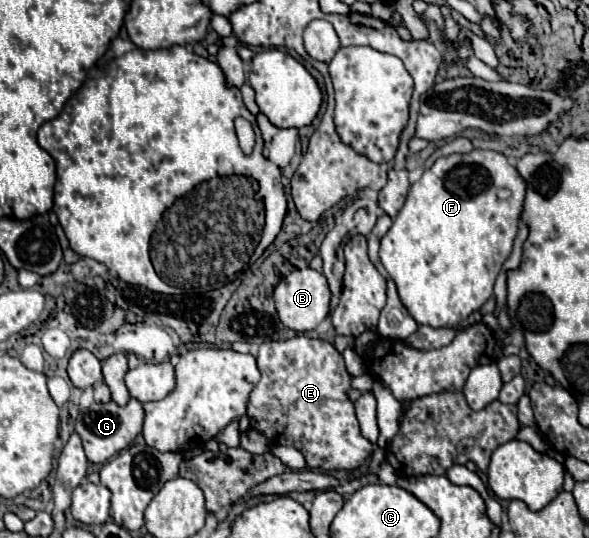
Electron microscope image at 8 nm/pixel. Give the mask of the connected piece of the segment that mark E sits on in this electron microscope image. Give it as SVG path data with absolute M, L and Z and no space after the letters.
M297 335L285 341L269 341L259 347L257 365L261 371L261 381L251 391L247 403L251 429L259 431L275 445L287 445L301 451L309 469L351 471L357 469L371 455L373 445L361 435L361 427L355 415L355 403L349 399L351 375L345 369L343 355L329 341L311 339L305 335Z

